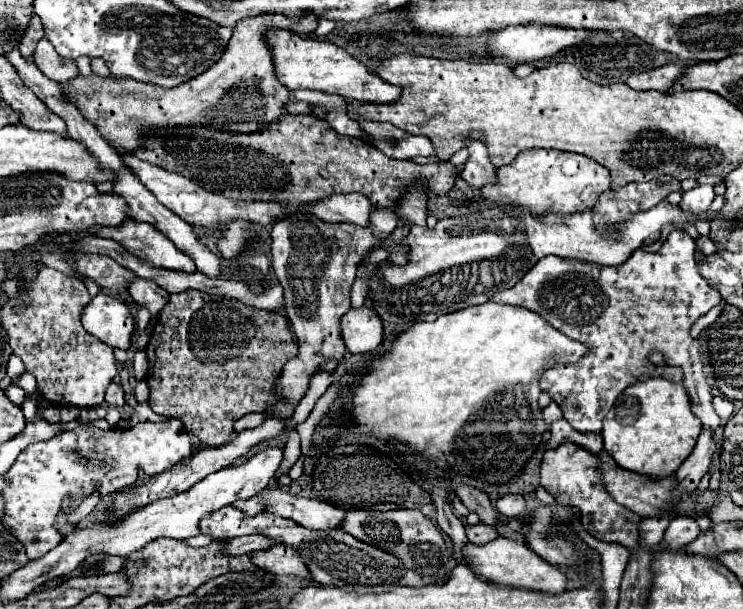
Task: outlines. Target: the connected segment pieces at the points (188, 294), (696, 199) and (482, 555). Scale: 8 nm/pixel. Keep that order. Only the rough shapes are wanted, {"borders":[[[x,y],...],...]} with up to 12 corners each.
{"borders":[[[170,295],[150,407],[206,447],[262,413],[298,355],[282,313]],[[696,185],[682,195],[682,209],[708,211],[714,201],[712,185]],[[514,539],[466,541],[474,573],[500,585],[562,593],[566,577]]]}

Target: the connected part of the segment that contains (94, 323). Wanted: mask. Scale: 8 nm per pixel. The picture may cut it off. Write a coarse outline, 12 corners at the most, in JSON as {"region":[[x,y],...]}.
{"region":[[98,293],[82,311],[84,329],[128,349],[134,317],[120,299]]}

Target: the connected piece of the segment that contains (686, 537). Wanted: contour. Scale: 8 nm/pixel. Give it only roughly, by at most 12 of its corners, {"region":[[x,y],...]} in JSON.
{"region":[[674,517],[664,533],[672,551],[700,535],[690,517]]}

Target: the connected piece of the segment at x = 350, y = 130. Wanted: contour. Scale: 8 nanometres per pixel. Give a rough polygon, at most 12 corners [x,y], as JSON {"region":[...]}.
{"region":[[292,91],[296,101],[322,107],[340,135],[362,137],[344,97],[322,91]]}

